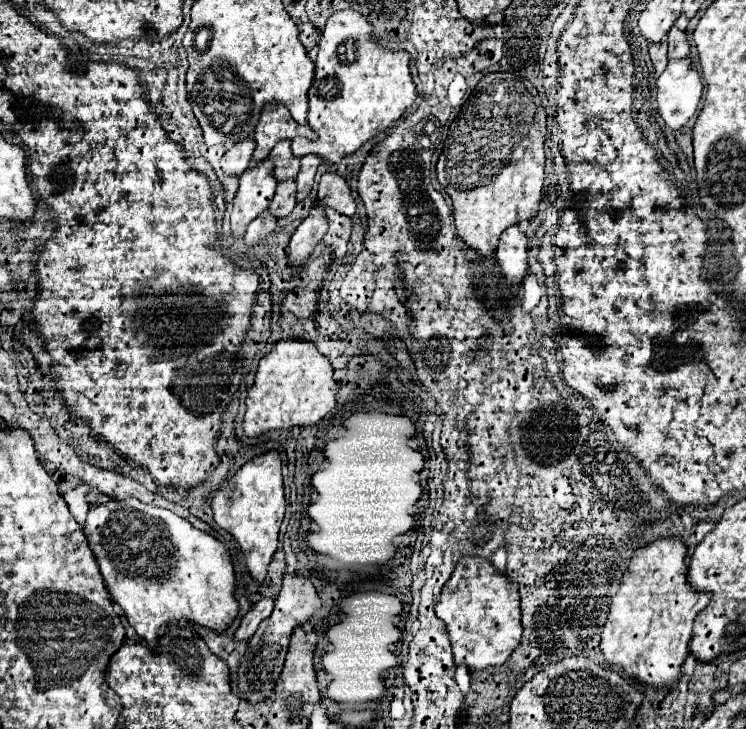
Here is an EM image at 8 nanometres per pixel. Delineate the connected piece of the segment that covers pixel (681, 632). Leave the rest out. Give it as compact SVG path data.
M658 538L650 546L638 548L618 594L612 598L600 640L602 654L610 666L622 668L626 676L656 690L672 690L678 684L682 662L688 656L694 618L710 602L708 594L690 590L684 558L686 546L680 538Z

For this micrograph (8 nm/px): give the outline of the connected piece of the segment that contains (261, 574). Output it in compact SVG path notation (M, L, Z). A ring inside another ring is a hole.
M276 450L256 456L244 464L212 498L214 520L220 528L236 538L244 554L248 572L254 580L266 578L266 568L278 546L278 532L284 518L284 486L282 486L282 464Z

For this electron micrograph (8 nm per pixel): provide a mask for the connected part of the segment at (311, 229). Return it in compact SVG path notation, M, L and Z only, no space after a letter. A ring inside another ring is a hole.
M314 206L304 222L296 228L288 244L288 262L294 272L298 272L304 262L312 256L314 248L320 244L324 234L328 232L328 220L322 206Z

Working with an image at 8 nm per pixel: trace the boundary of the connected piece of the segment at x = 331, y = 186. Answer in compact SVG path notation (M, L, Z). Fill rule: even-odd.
M324 174L318 188L318 202L326 208L334 208L344 216L352 216L356 202L350 194L350 186L338 174Z

